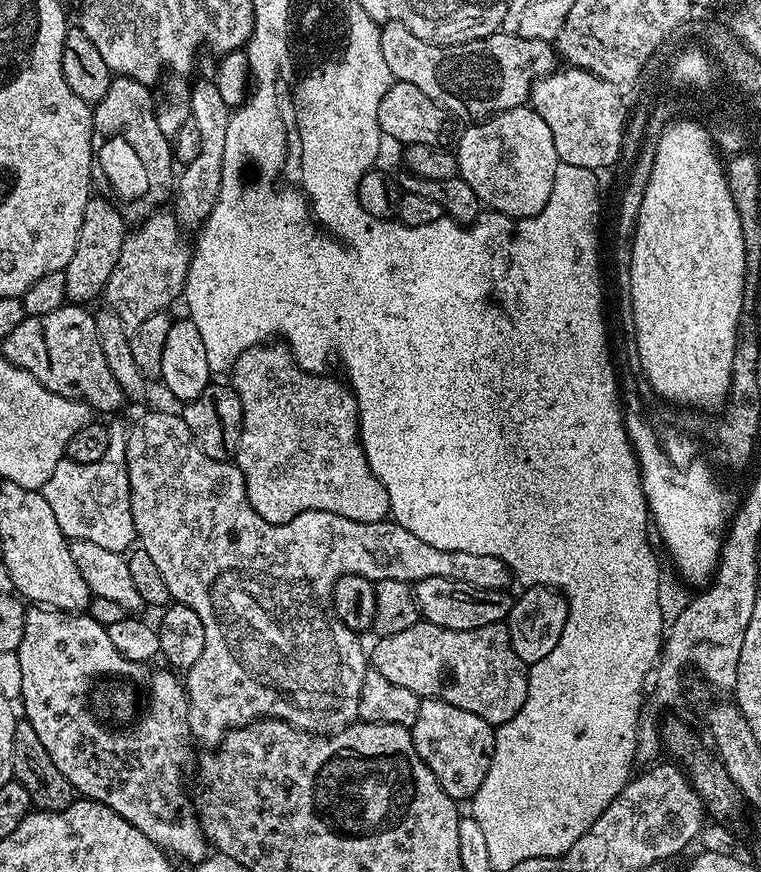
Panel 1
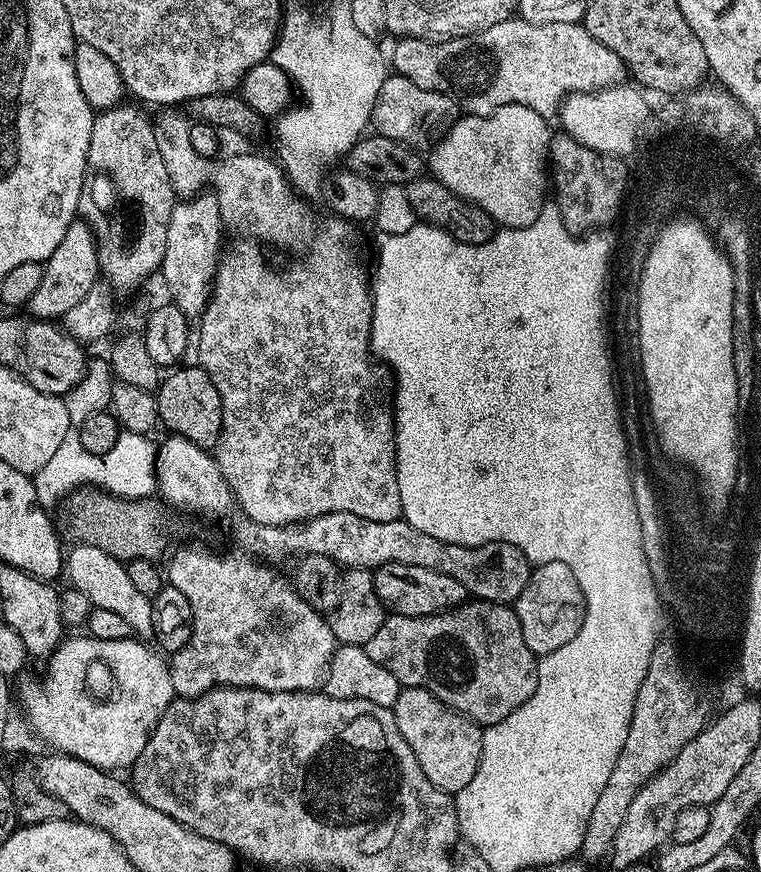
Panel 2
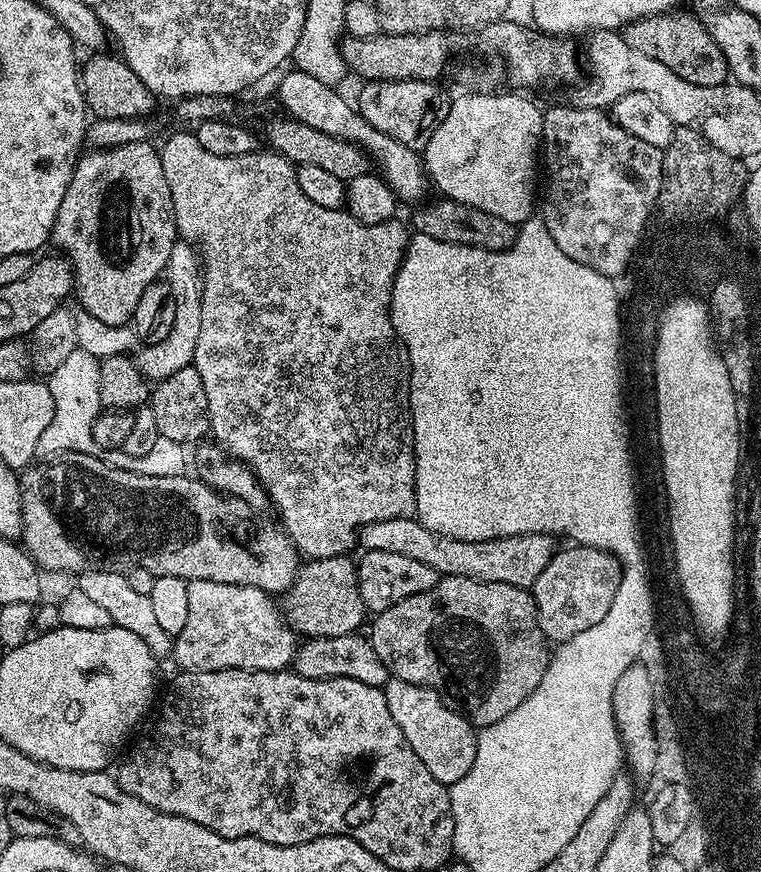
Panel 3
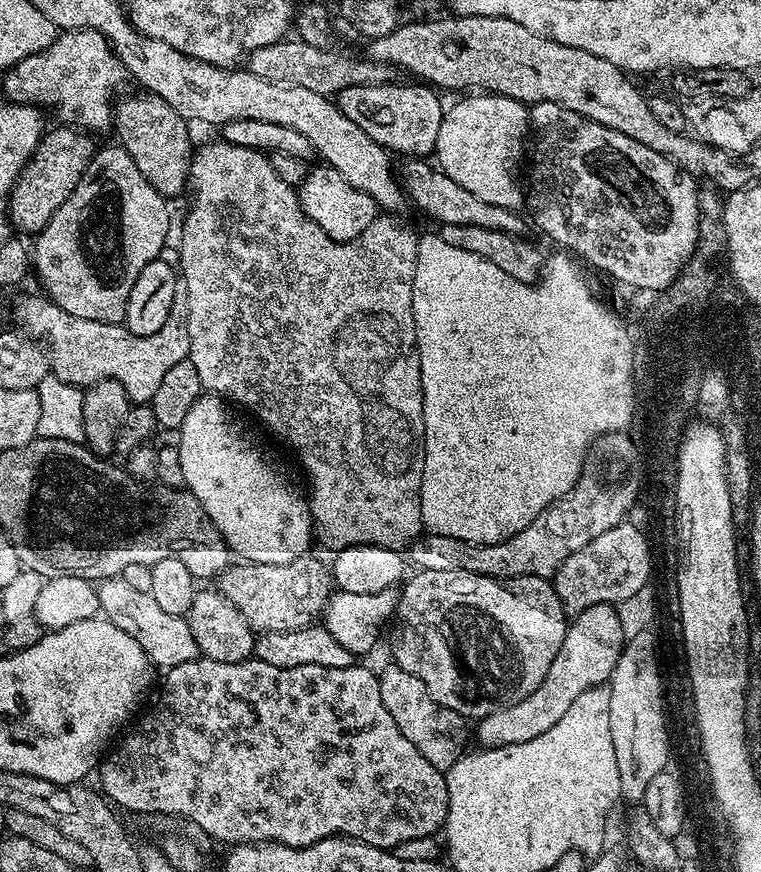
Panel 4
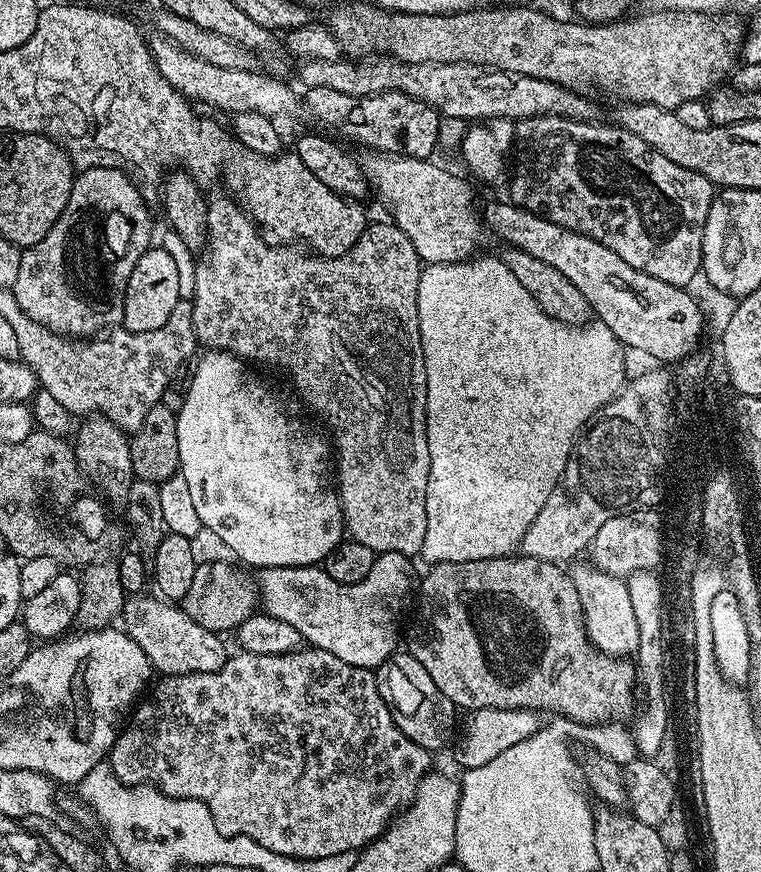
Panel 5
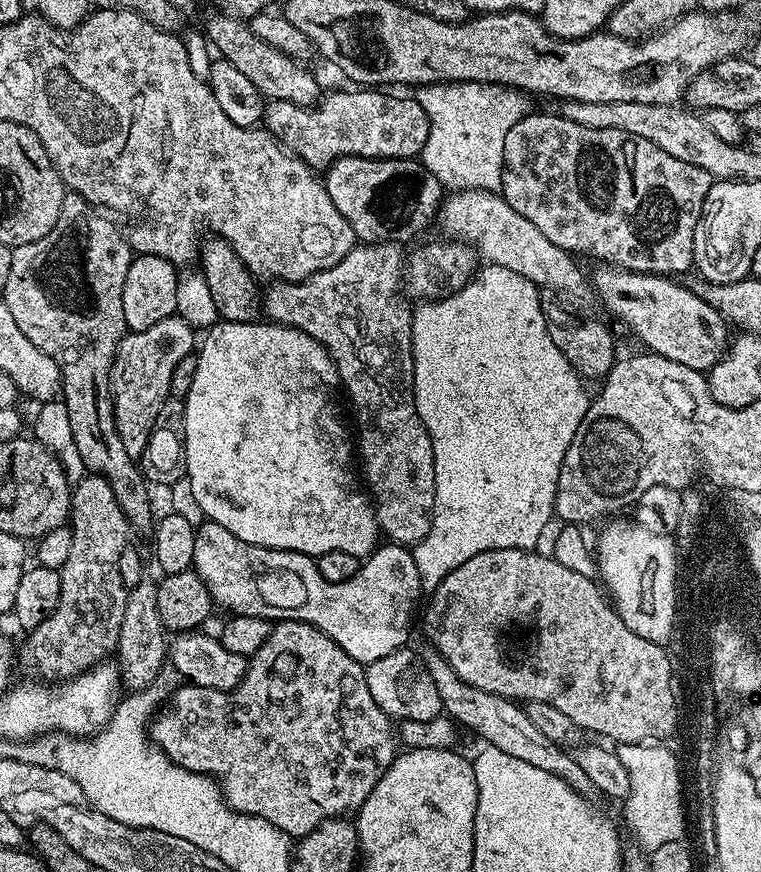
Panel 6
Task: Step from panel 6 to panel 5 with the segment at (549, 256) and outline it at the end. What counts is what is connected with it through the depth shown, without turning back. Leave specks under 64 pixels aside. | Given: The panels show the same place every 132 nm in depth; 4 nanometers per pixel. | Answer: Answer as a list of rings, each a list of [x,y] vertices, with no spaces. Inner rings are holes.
[[[365,151],[359,157],[360,169],[368,181],[369,189],[384,203],[389,212],[391,223],[398,225],[402,234],[410,238],[414,250],[418,250],[418,258],[425,265],[453,264],[459,260],[467,260],[472,252],[484,240],[485,225],[482,223],[481,213],[472,205],[472,188],[460,176],[447,172],[444,168],[432,164],[431,159],[419,160],[409,156],[394,156],[386,152]]]

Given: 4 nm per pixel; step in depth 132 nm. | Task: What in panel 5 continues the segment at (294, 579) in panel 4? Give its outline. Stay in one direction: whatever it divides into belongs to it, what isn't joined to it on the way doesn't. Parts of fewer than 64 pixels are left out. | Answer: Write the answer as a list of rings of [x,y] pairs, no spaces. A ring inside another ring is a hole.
[[[224,560],[197,563],[190,590],[186,590],[182,601],[187,616],[194,618],[198,626],[217,634],[231,633],[238,626],[242,626],[246,618],[257,615],[258,612],[257,581],[252,576],[248,577],[249,573],[243,567],[232,564],[227,564]]]

